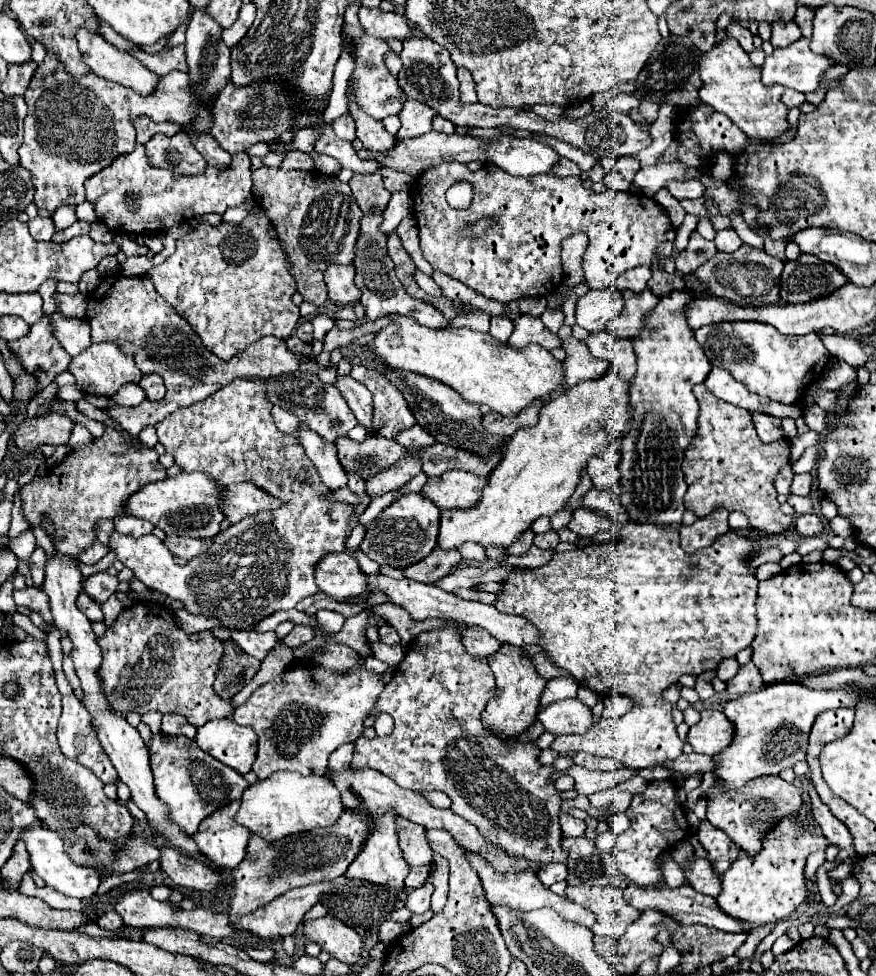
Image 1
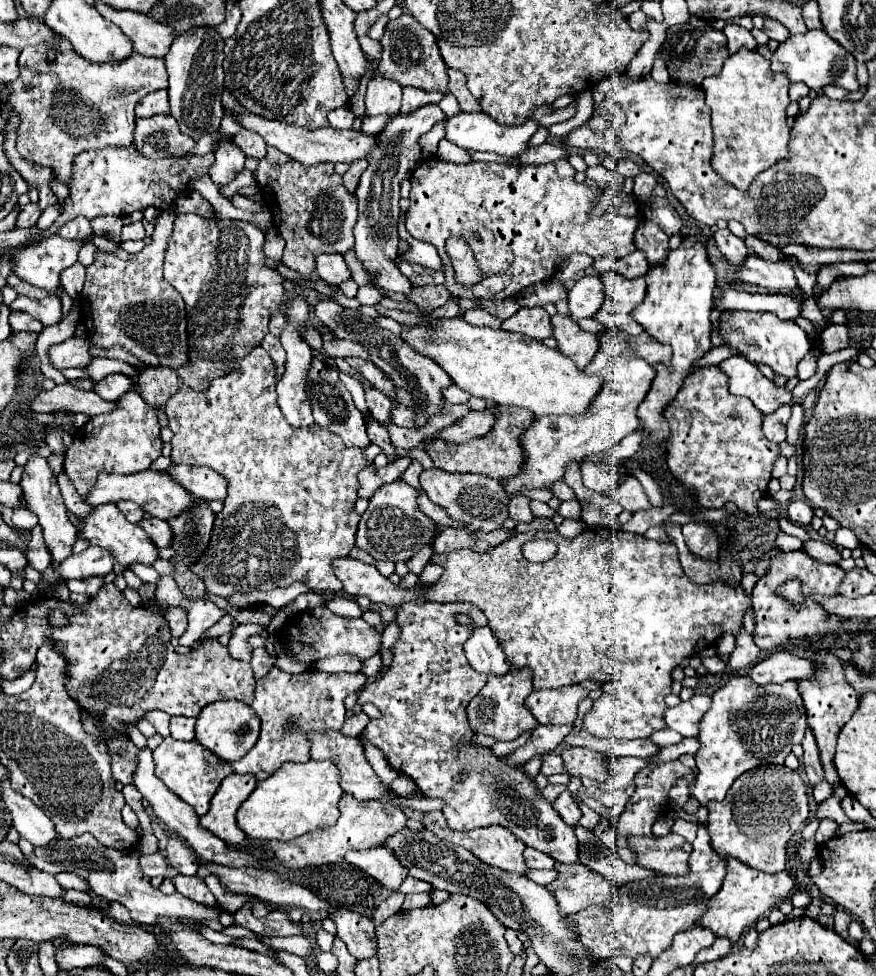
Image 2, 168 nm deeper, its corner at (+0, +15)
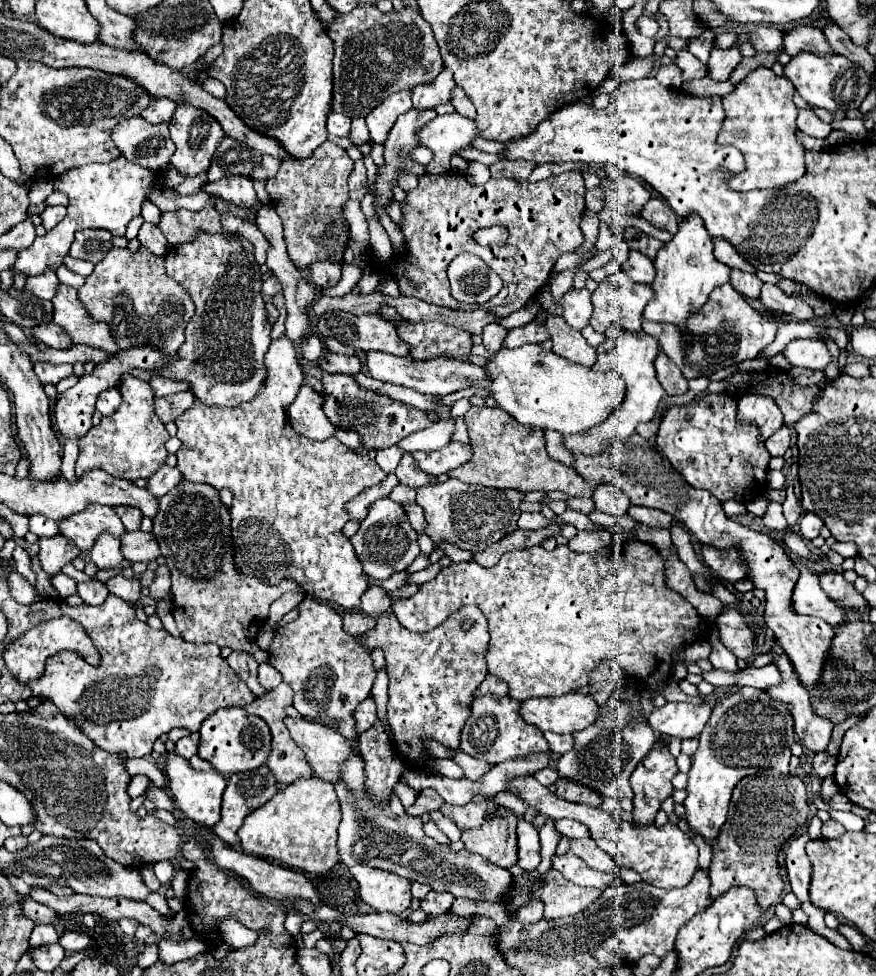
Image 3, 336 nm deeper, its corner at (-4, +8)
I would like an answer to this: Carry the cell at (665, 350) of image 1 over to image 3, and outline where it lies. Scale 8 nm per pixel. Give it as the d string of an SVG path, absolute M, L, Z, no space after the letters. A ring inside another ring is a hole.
M690 216L690 220L684 220L678 226L676 236L654 258L654 266L654 298L644 310L644 320L668 322L680 330L686 328L690 316L702 310L702 304L706 304L710 292L730 280L730 268L716 260L712 238L706 228L702 228L702 220L698 220L698 216Z

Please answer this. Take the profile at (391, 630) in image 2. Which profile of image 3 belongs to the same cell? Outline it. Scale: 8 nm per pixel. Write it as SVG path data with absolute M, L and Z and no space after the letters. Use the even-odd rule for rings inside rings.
M380 668L378 674L376 674L376 680L374 680L374 686L372 686L372 696L378 704L378 718L382 720L382 724L386 726L386 702L388 702L388 674L386 674L386 668Z

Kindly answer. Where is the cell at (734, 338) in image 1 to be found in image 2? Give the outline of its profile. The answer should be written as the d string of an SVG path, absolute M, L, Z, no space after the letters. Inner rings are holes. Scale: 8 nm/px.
M734 311L732 315L722 319L720 333L722 337L726 337L726 343L730 347L736 347L748 361L766 363L776 373L786 377L796 377L796 365L812 349L808 335L794 321L782 321L774 317L774 313Z

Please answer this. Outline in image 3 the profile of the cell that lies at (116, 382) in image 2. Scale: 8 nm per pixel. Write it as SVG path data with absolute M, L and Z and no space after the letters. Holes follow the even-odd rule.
M108 388L104 390L98 400L96 400L96 410L102 414L102 416L110 416L114 414L114 410L122 404L122 394L120 394L120 388Z

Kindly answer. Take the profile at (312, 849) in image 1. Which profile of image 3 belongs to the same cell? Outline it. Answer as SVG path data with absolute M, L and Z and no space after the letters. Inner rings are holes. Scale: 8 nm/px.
M376 720L370 730L360 734L358 748L366 762L366 796L370 796L370 800L378 806L388 804L392 788L398 784L406 766L396 758L398 754L390 746L380 720Z

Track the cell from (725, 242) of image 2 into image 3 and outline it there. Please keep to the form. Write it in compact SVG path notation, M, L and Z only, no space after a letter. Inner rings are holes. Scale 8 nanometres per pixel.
M732 268L730 284L732 284L740 294L746 294L748 298L758 298L762 280L760 280L756 274L752 274L752 272L744 272L744 270Z

